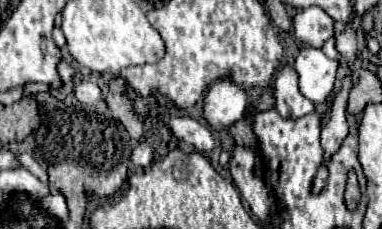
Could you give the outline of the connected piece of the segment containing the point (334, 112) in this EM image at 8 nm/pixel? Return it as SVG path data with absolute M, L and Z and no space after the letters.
M349 72L349 74L345 74L345 78L341 82L341 90L333 98L329 122L323 126L323 132L321 132L321 146L325 150L325 158L331 158L341 148L345 136L349 134L345 110L347 110L347 96L349 96L351 86L353 86L353 78Z

